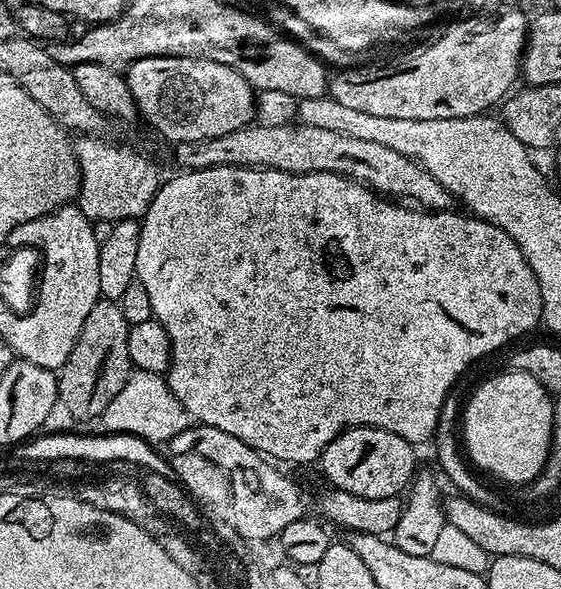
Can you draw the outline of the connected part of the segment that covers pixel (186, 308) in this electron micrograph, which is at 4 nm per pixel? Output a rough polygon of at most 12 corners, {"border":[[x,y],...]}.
{"border":[[180,170],[136,276],[196,424],[412,445],[540,326],[517,241]]}

